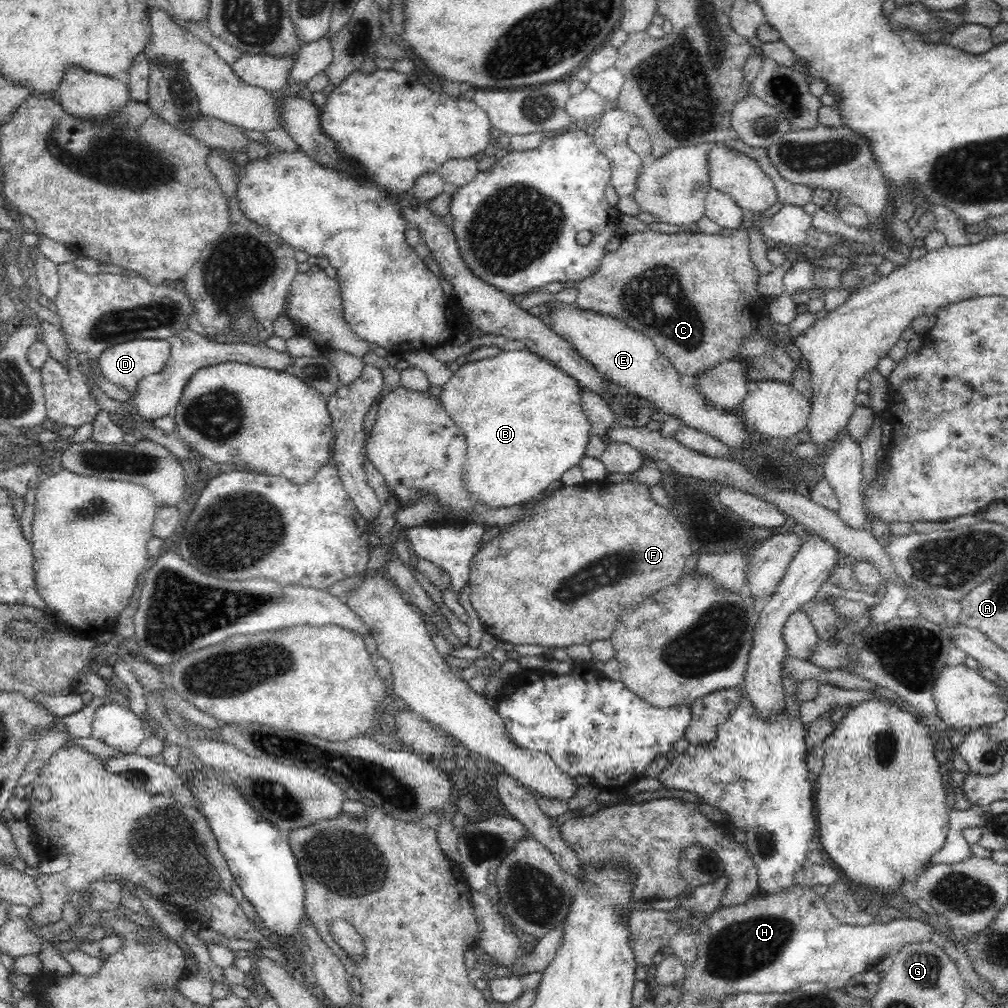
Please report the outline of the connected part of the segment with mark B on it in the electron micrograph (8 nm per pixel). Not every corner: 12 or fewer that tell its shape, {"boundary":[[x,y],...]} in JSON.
{"boundary":[[523,345],[462,365],[442,407],[490,509],[580,465],[583,389]]}

